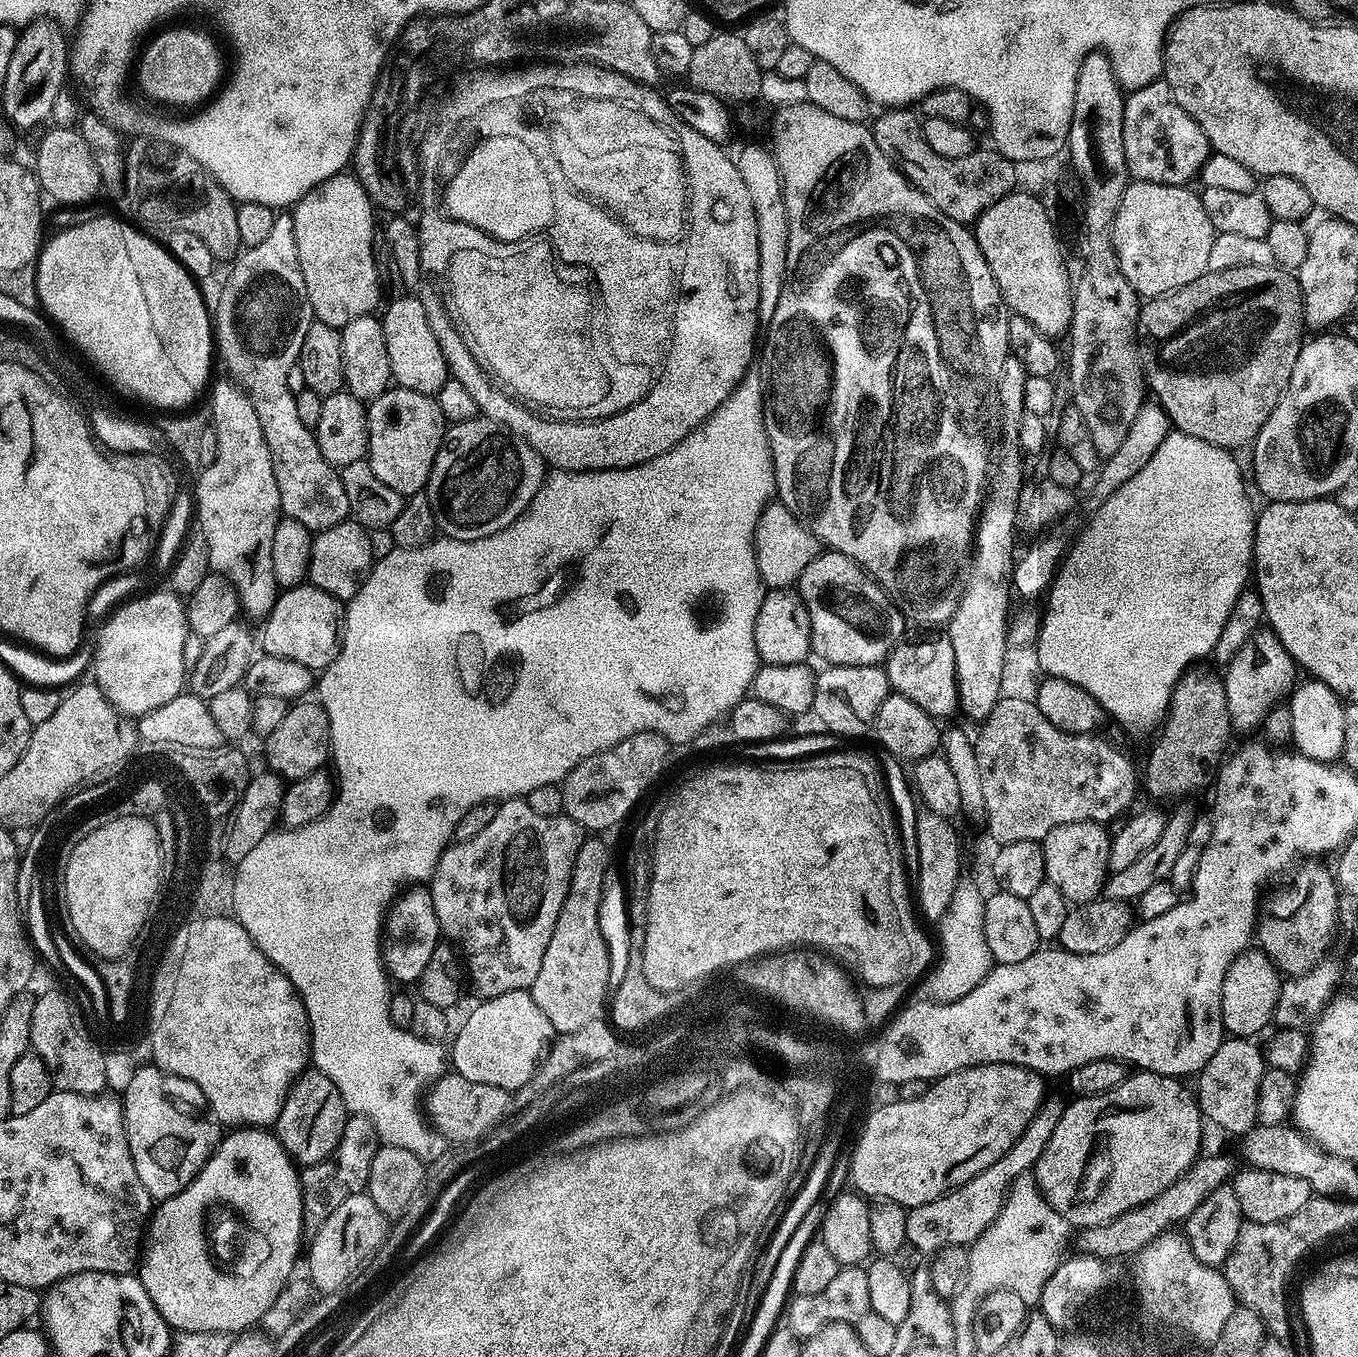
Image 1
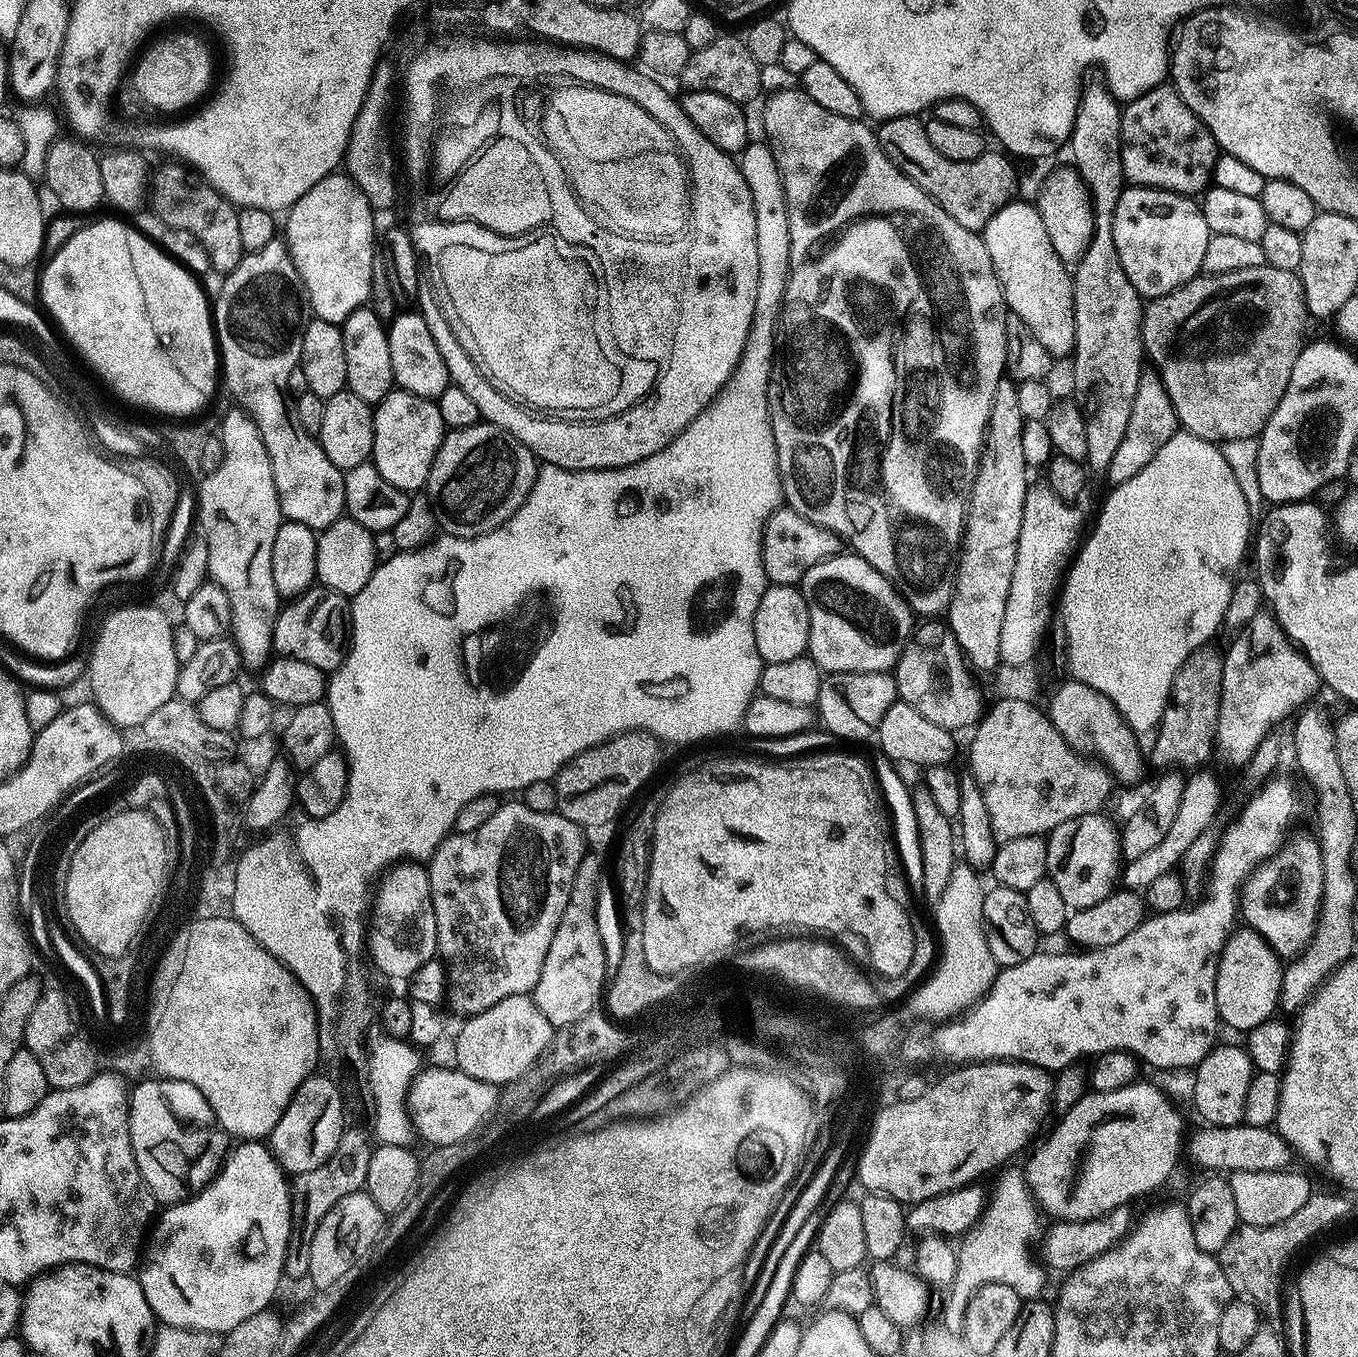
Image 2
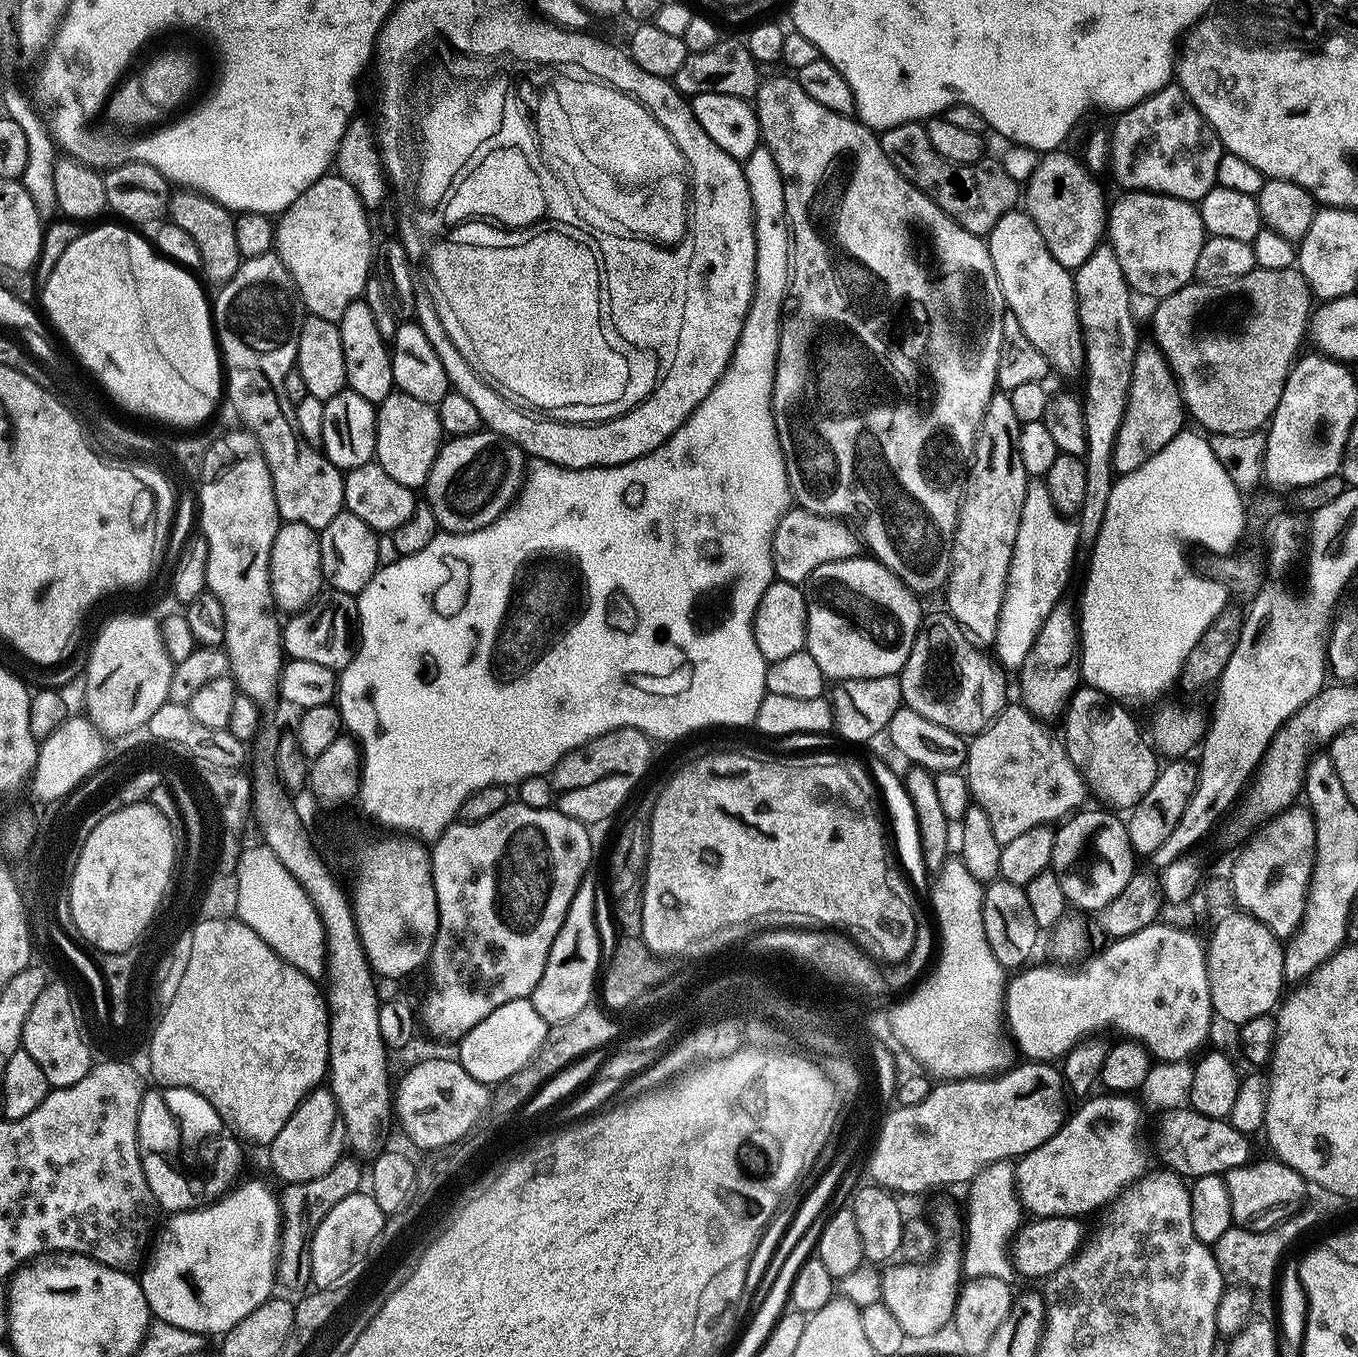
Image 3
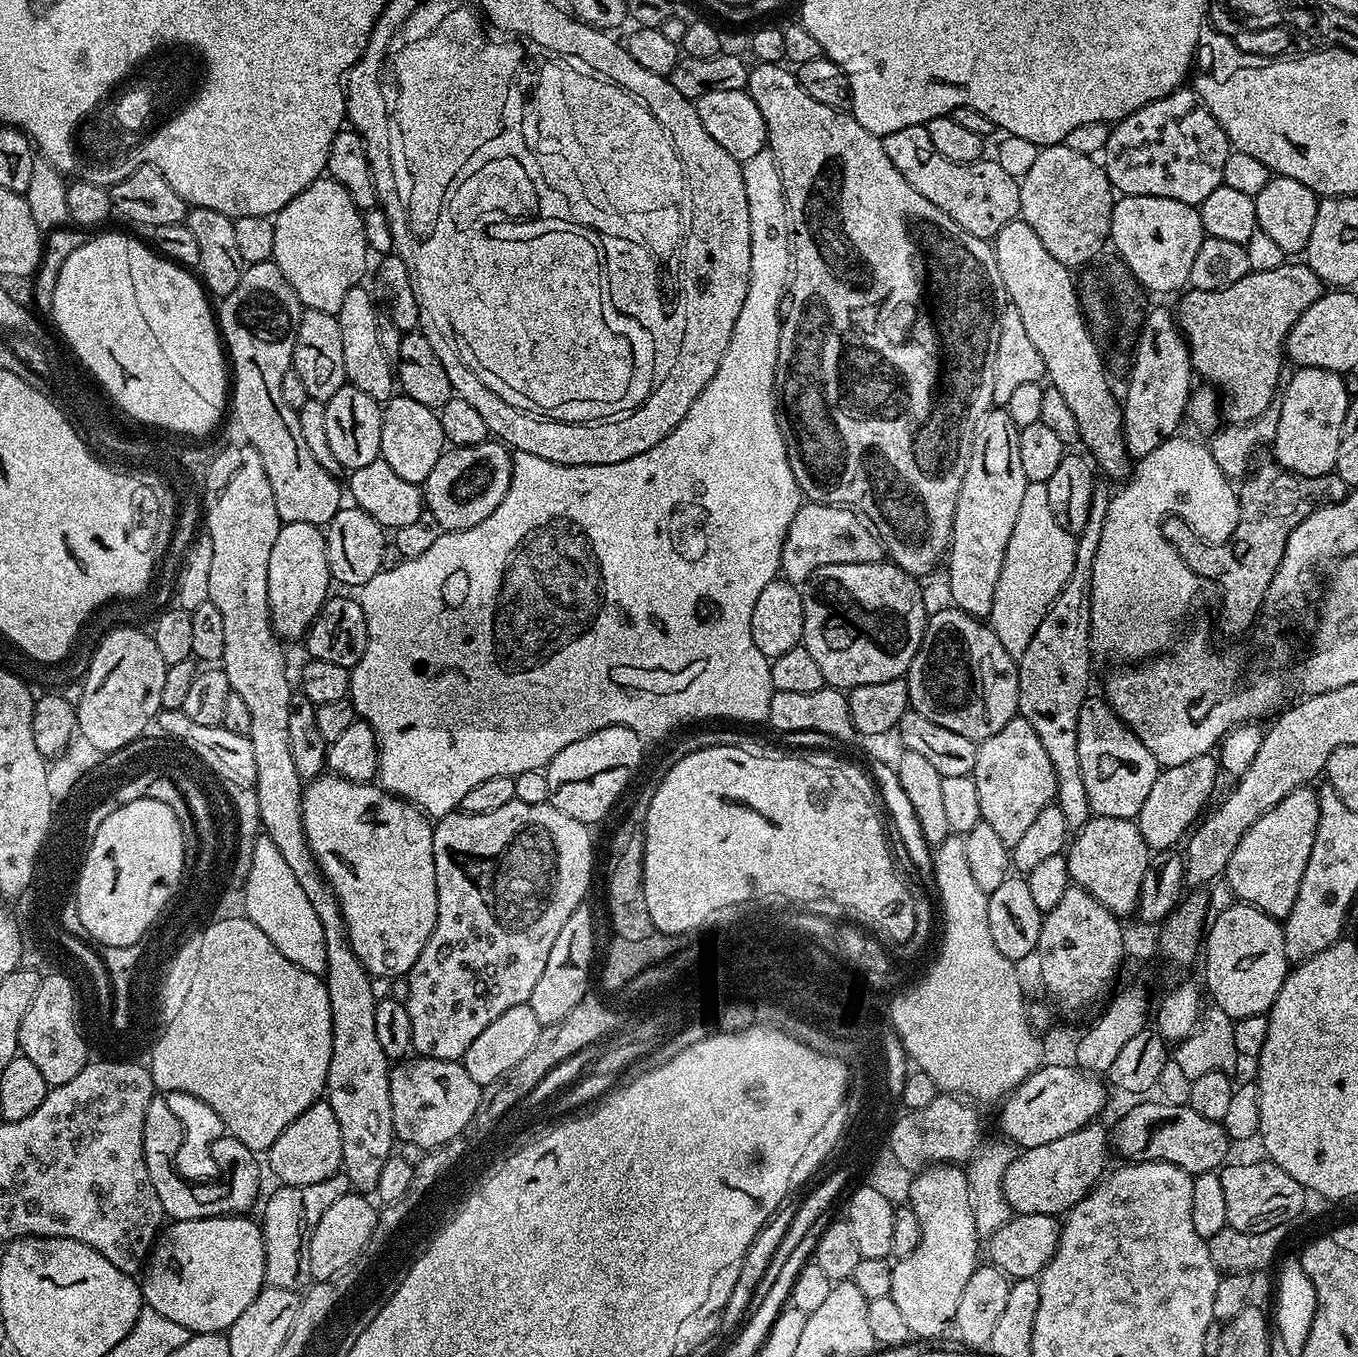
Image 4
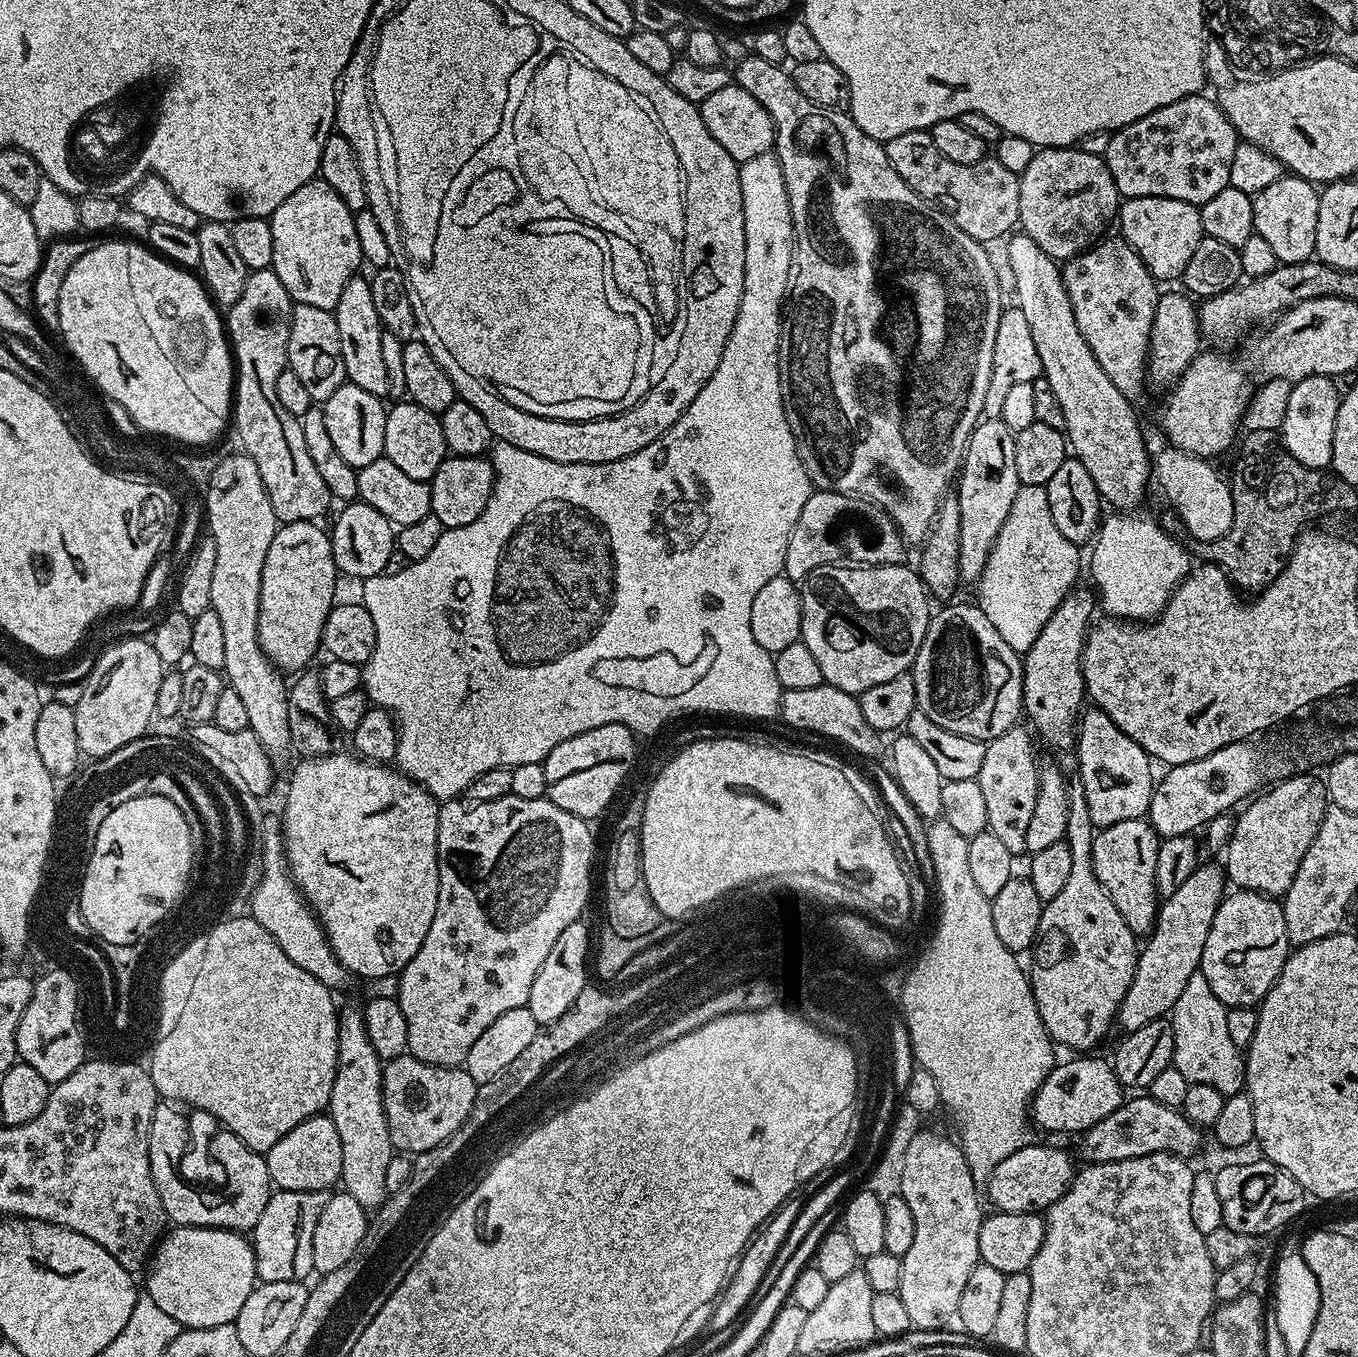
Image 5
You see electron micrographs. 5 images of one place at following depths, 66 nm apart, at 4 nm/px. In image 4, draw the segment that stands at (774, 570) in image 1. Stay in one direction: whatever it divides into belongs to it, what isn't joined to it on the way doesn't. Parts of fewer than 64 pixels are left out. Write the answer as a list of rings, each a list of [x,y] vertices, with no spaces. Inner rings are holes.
[[[801,503],[794,514],[794,522],[790,522],[790,530],[786,530],[786,538],[782,542],[780,555],[780,572],[789,584],[803,585],[814,570],[831,564],[878,564],[885,559],[884,544],[870,527],[869,521],[857,509],[842,504]]]

